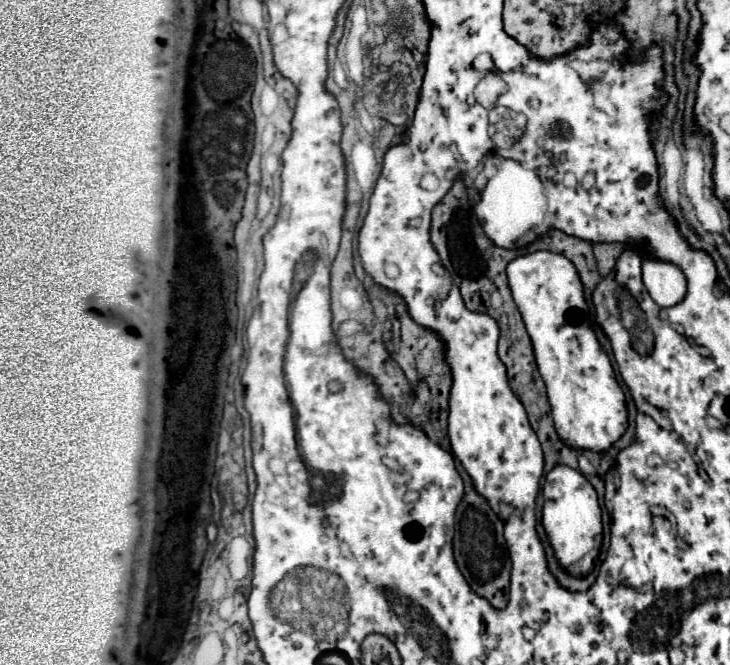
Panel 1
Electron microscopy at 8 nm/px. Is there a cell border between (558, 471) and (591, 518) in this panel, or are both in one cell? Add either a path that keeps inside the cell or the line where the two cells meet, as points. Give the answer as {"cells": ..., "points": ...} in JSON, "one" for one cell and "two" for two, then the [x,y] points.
{"cells":"one","points":[[569,487],[574,502]]}

